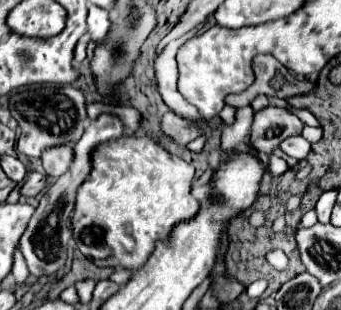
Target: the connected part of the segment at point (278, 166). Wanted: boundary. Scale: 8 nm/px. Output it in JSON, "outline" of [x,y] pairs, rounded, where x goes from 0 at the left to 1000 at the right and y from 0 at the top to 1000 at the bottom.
{"outline":[[[789,500],[783,539],[789,539],[789,552],[795,552],[801,565],[830,565],[830,558],[848,545],[842,526],[836,526],[836,513],[824,513],[824,506],[812,506],[812,500]]]}

